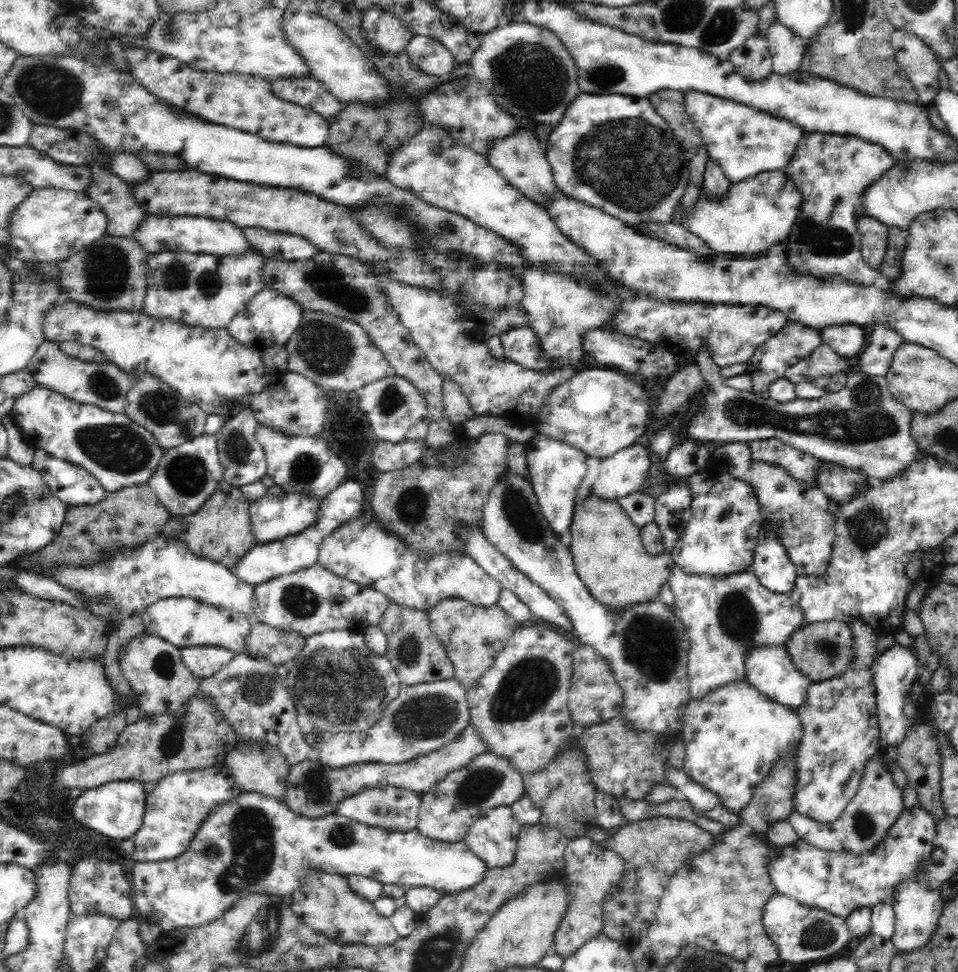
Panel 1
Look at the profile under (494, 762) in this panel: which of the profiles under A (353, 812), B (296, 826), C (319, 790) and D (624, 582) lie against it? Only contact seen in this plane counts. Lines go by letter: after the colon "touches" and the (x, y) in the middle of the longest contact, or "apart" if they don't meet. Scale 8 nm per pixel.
A: touches (418, 811)
B: touches (434, 839)
C: touches (452, 771)
D: apart

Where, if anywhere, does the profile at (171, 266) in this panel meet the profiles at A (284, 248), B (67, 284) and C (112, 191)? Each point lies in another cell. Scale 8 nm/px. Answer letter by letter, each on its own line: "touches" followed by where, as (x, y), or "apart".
A: touches (261, 254)
B: touches (145, 281)
C: apart

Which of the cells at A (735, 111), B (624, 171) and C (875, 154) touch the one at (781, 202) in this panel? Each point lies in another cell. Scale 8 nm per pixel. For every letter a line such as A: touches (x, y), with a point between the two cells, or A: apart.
A: touches (755, 174)
B: touches (673, 211)
C: touches (799, 202)

